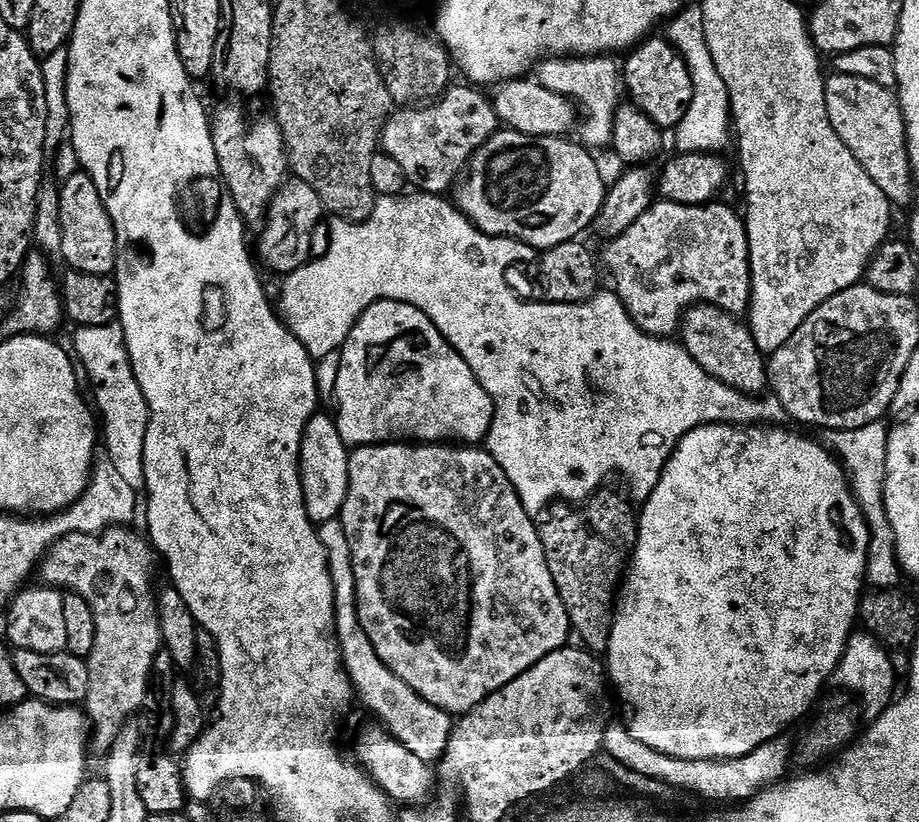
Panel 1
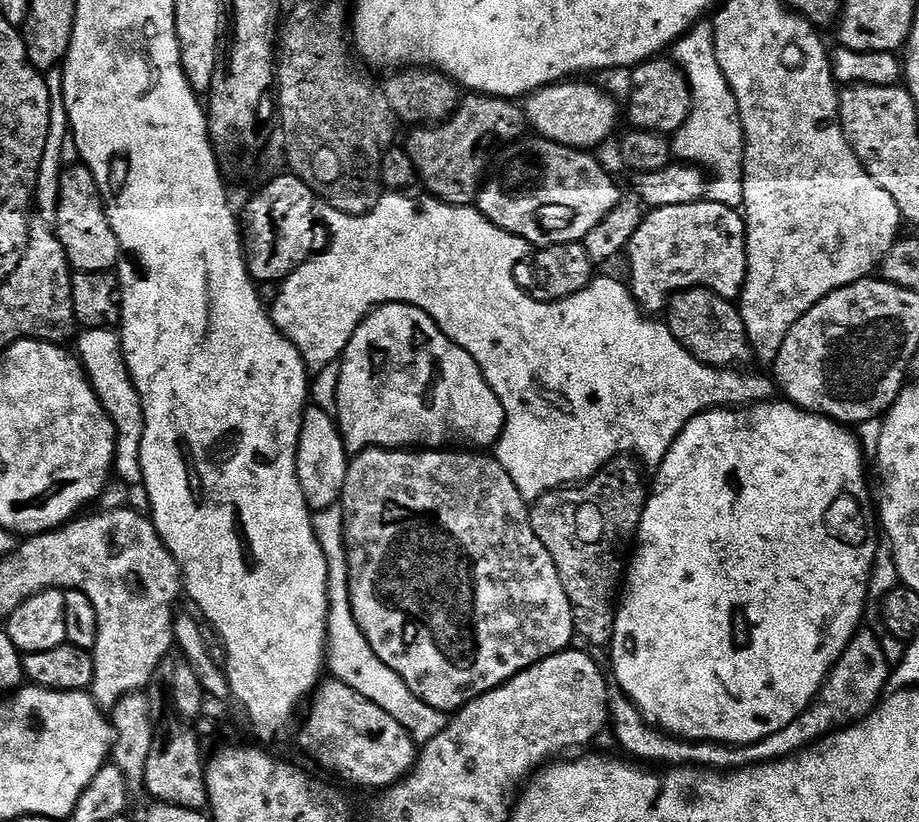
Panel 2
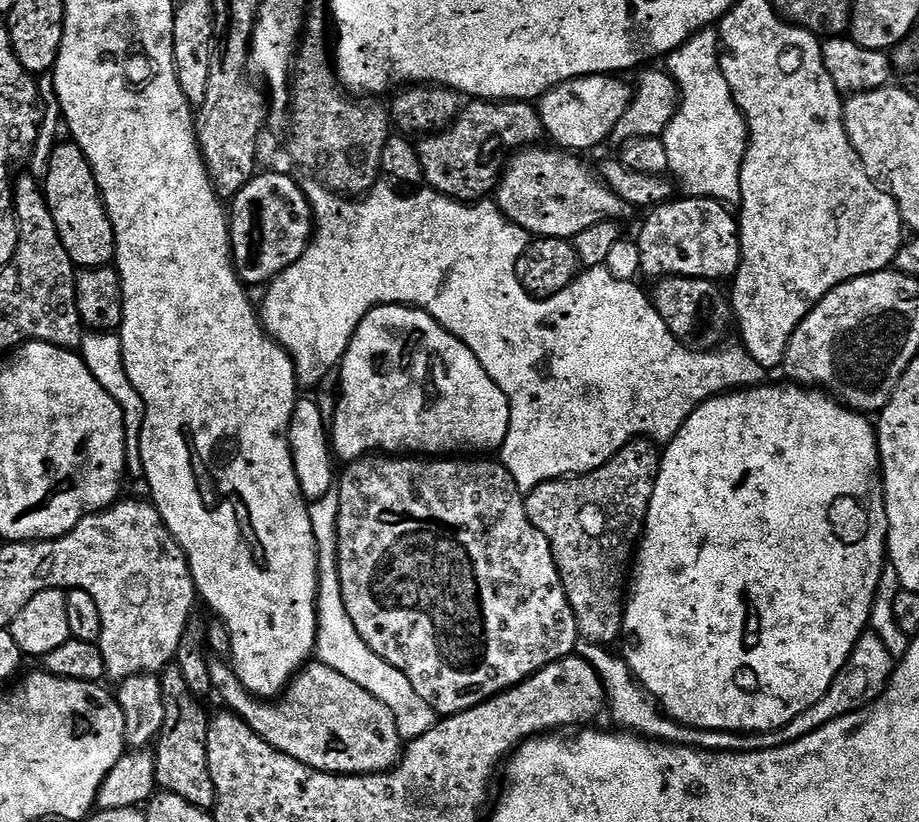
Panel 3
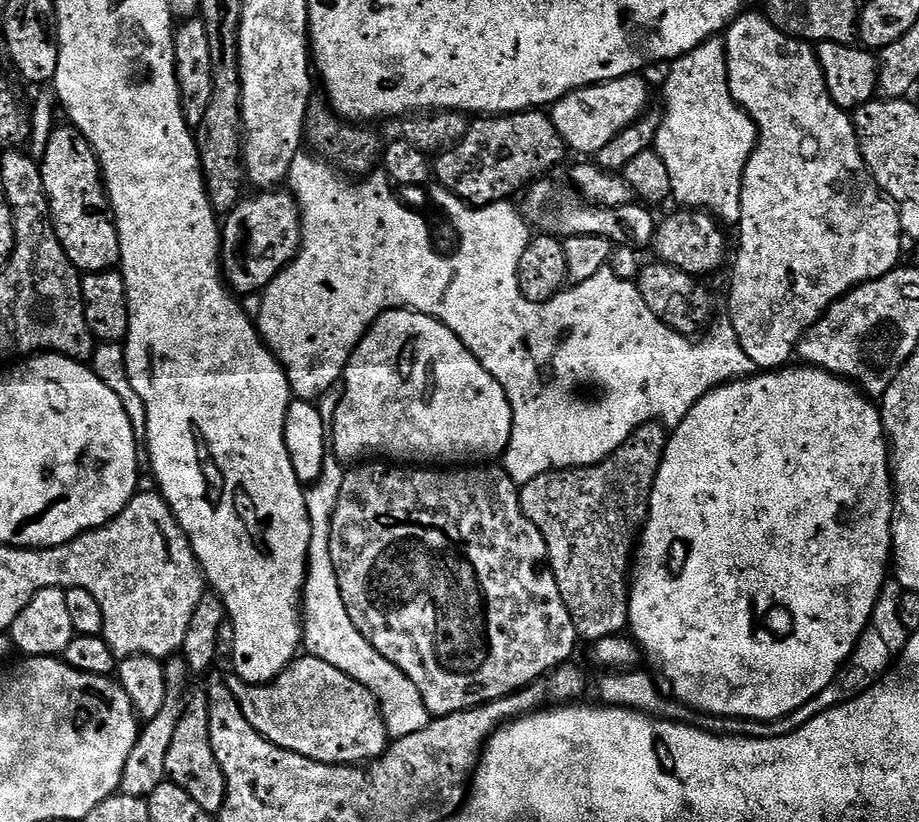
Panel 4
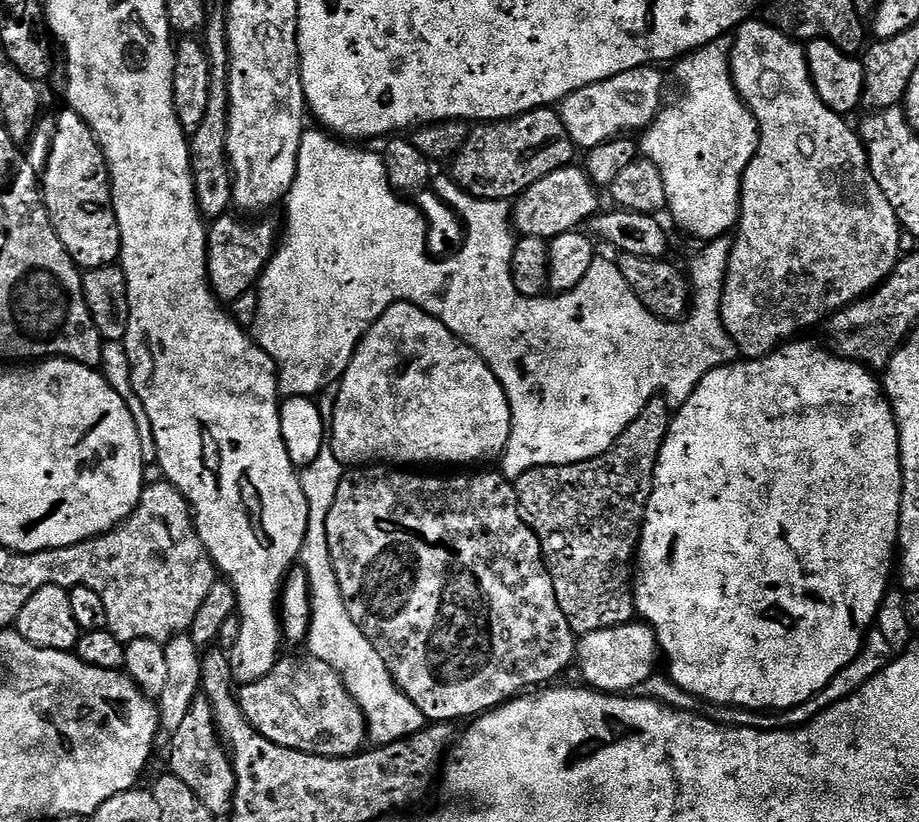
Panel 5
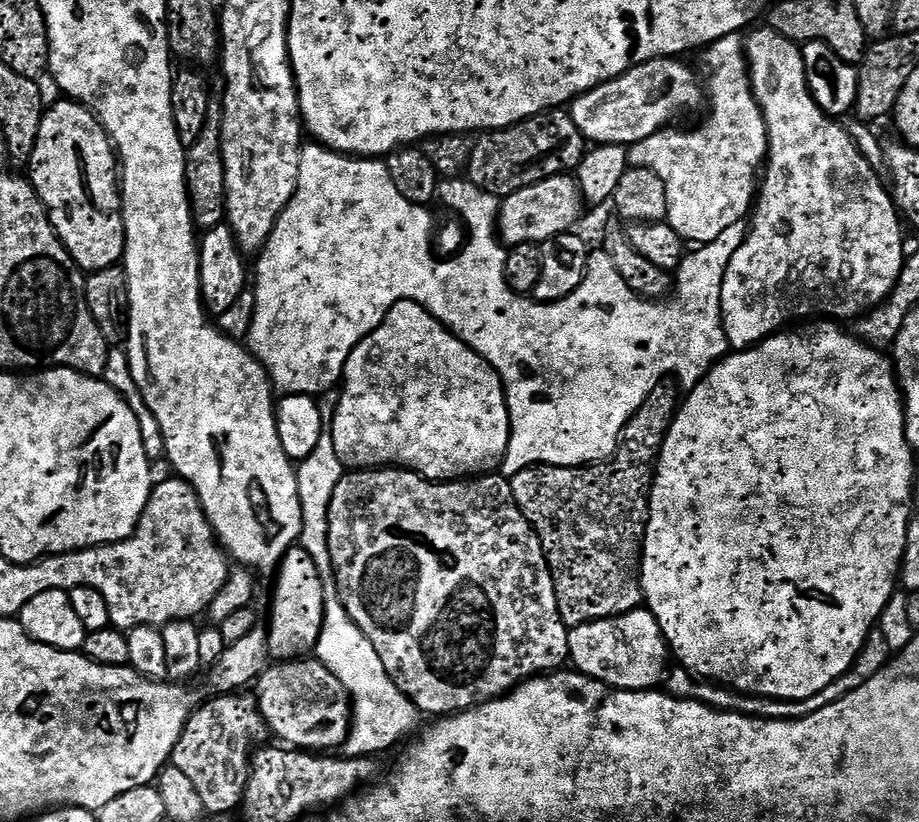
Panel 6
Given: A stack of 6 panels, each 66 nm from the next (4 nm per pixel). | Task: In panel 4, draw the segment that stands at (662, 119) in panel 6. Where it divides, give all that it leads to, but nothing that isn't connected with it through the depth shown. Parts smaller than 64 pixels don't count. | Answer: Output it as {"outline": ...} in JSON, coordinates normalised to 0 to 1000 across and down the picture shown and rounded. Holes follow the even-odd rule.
{"outline":[[[693,90],[691,92],[678,92],[671,97],[661,97],[657,102],[643,102],[616,114],[610,122],[600,128],[598,140],[601,147],[603,153],[607,153],[607,163],[612,163],[615,176],[621,184],[624,180],[625,184],[632,185],[635,189],[632,191],[647,191],[649,186],[655,182],[655,178],[659,178],[659,173],[664,173],[677,157],[696,145],[706,130],[705,102],[700,97],[701,95],[700,91]]]}

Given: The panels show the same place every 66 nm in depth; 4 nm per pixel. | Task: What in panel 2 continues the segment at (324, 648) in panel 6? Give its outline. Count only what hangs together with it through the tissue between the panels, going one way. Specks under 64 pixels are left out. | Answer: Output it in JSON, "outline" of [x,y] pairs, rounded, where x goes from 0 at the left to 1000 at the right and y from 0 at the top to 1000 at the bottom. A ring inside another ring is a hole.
{"outline":[[[362,616],[343,624],[339,629],[342,650],[346,655],[346,664],[350,664],[350,674],[355,674],[355,693],[357,695],[357,787],[355,790],[355,813],[365,826],[381,835],[396,850],[407,854],[420,864],[425,873],[441,886],[446,899],[454,906],[467,905],[483,887],[484,867],[460,856],[442,835],[442,830],[432,818],[424,815],[411,796],[398,781],[398,771],[390,762],[385,752],[385,742],[381,732],[381,713],[379,712],[379,665],[374,658],[374,619]]]}

